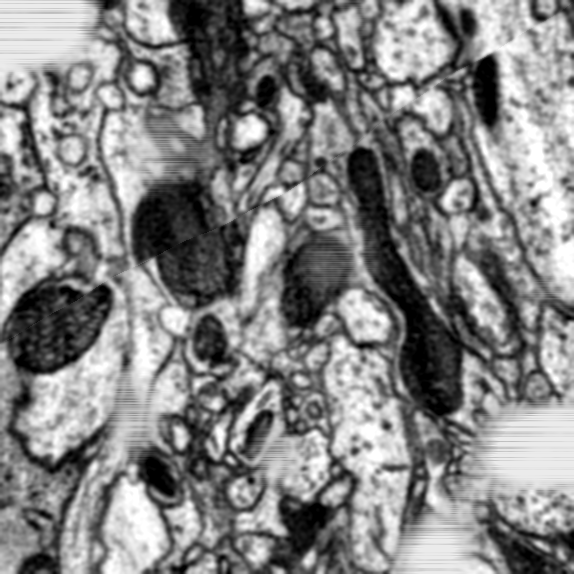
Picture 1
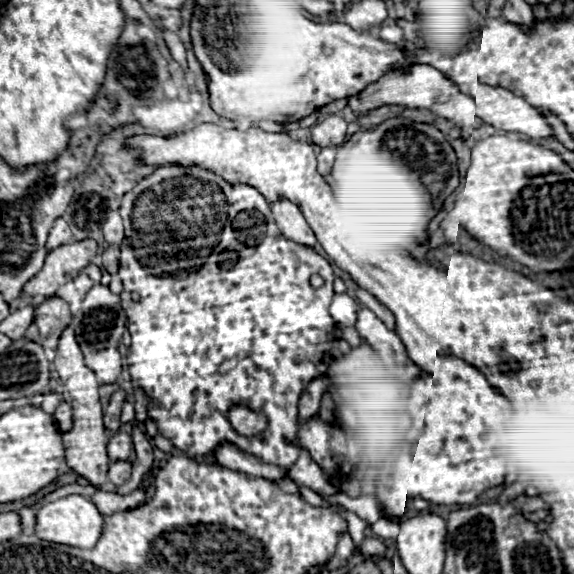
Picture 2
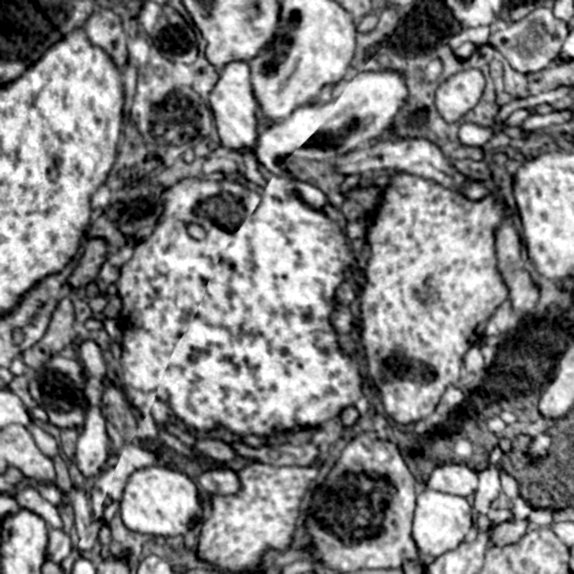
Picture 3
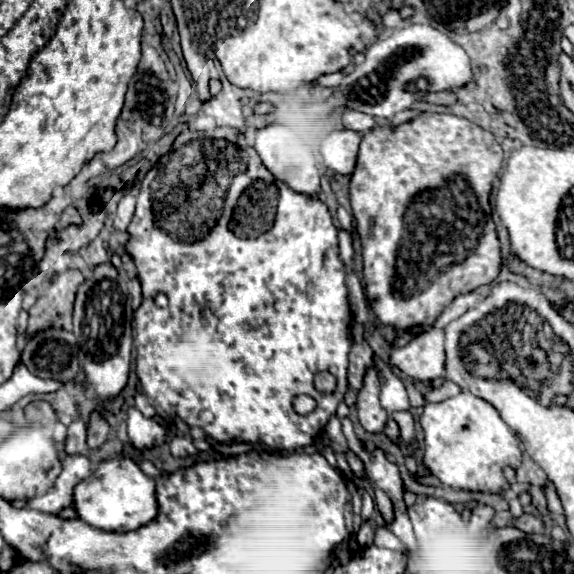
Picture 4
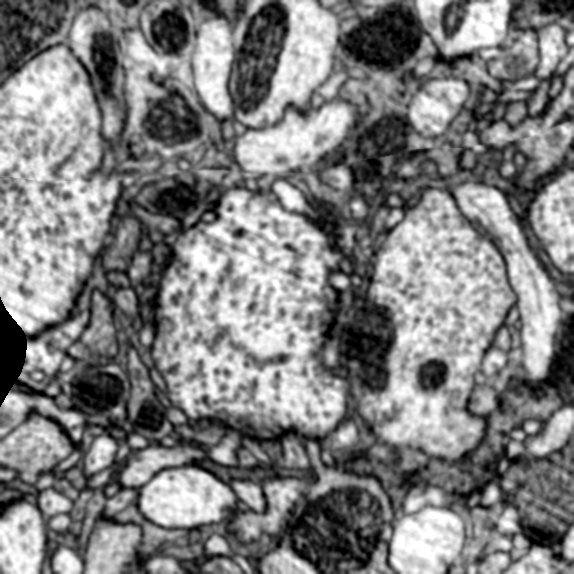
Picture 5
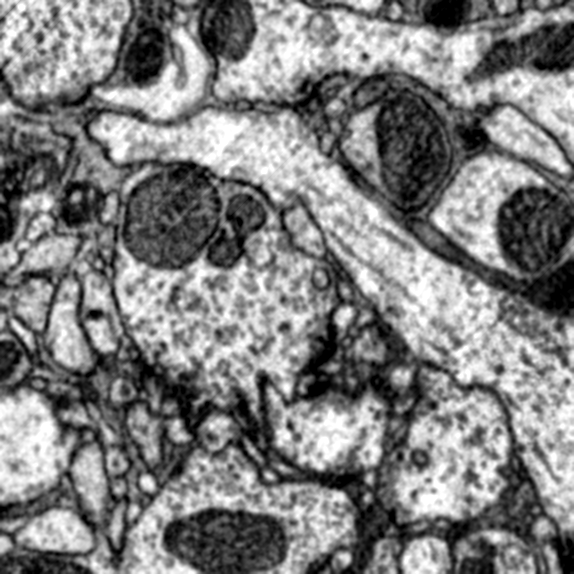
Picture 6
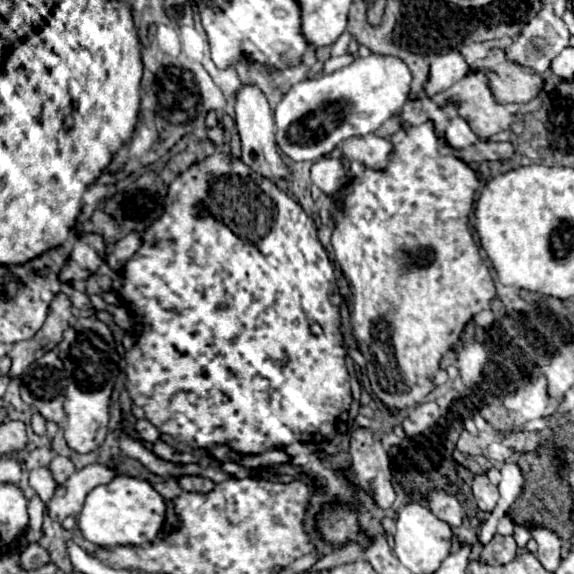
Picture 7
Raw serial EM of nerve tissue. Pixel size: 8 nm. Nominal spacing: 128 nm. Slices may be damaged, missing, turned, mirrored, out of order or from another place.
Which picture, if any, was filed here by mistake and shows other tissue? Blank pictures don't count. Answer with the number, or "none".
1

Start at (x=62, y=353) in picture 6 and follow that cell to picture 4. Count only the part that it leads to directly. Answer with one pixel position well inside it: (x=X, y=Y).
(x=98, y=429)

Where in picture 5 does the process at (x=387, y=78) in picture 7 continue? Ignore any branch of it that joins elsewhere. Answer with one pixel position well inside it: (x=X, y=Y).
(x=299, y=141)

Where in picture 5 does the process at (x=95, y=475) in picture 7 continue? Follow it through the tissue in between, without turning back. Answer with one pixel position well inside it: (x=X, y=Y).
(x=152, y=458)

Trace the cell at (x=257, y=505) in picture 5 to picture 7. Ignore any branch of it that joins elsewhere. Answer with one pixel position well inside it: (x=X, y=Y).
(x=190, y=484)

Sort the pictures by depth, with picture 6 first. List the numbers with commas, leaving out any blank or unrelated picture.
6, 2, 4, 7, 3, 5

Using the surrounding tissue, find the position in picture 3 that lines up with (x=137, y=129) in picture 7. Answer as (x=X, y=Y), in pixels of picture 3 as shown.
(x=125, y=149)

